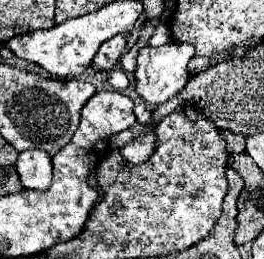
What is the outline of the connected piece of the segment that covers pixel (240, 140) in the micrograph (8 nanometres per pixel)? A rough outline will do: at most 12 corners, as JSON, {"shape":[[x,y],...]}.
{"shape":[[220,131],[228,153],[242,153],[246,147],[244,135]]}

